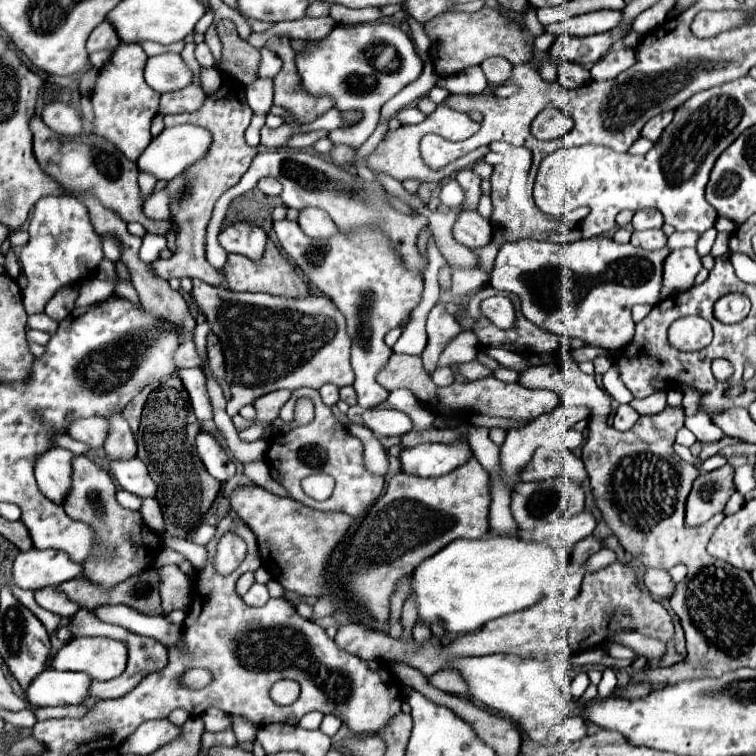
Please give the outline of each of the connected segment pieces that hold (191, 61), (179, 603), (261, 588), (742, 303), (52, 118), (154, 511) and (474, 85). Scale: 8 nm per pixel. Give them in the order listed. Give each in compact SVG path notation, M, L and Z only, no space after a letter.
M194 42L186 43L184 46L183 51L181 52L181 56L183 57L183 60L185 61L186 65L193 71L193 81L192 83L195 85L200 85L200 65L197 62L194 50L195 50L196 44Z
M167 565L167 575L164 575L164 581L159 581L159 593L163 615L169 615L175 609L189 611L191 585L177 565Z
M253 583L251 589L243 595L243 601L251 607L259 607L263 603L269 601L269 593L267 593L267 587L265 585L259 585L259 583Z
M731 293L731 295L723 295L715 303L715 317L723 323L737 323L749 313L749 309L751 309L751 303L745 295Z
M51 101L45 105L43 109L43 115L41 115L43 123L47 127L51 127L55 133L59 135L77 135L81 133L81 117L79 113L67 105L67 103L61 103L61 101Z
M153 497L143 499L143 505L141 505L139 513L141 513L143 521L147 523L147 527L149 527L151 531L157 533L157 531L163 529L163 515L161 515L161 509L159 509L157 499L153 499Z
M469 67L463 69L457 75L451 77L439 77L437 85L449 89L449 93L467 93L467 95L475 95L475 93L483 93L487 87L487 79L481 71L481 67Z

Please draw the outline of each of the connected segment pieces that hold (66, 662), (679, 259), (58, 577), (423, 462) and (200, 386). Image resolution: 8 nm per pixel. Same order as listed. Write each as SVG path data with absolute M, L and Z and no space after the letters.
M75 637L51 661L53 669L87 673L95 681L119 677L127 665L127 647L109 637Z
M695 249L673 251L663 267L663 295L667 297L673 291L691 289L695 275L702 268L701 257L695 254Z
M31 549L19 553L13 563L13 581L21 589L43 589L61 585L83 573L83 565L73 563L63 551Z
M455 441L451 445L425 443L411 449L403 449L399 459L401 459L401 471L407 475L439 477L457 469L469 457L471 457L469 443Z
M177 369L175 371L179 375L179 379L183 381L187 393L189 393L189 399L193 403L193 409L195 409L195 415L199 421L207 421L213 417L211 413L211 403L209 403L209 397L207 397L207 387L205 387L205 375L201 369Z

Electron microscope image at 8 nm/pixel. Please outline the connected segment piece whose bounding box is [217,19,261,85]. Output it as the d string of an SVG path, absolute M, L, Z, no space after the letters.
M229 19L217 23L217 33L223 43L221 69L225 73L233 73L245 85L253 83L257 79L257 69L261 59L259 51L235 33L235 25Z

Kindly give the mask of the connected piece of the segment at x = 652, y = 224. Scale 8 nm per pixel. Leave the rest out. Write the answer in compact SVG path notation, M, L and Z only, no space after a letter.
M645 207L635 211L633 219L631 219L633 229L661 229L663 225L663 215L659 211L655 211L653 207Z

